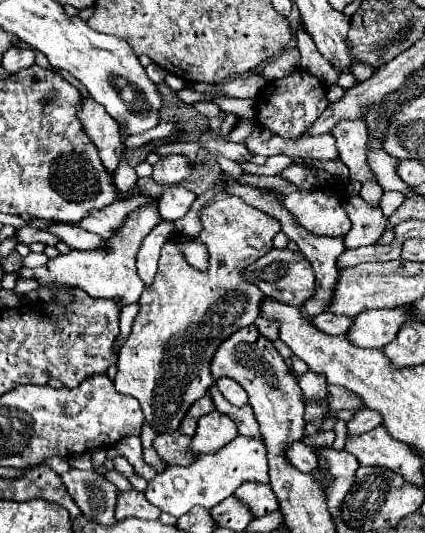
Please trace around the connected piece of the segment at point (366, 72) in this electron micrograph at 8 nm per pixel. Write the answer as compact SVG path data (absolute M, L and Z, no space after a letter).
M359 63L359 65L355 65L351 69L351 73L357 77L357 83L361 83L361 81L369 79L375 73L375 67L373 65L367 65L367 63Z

